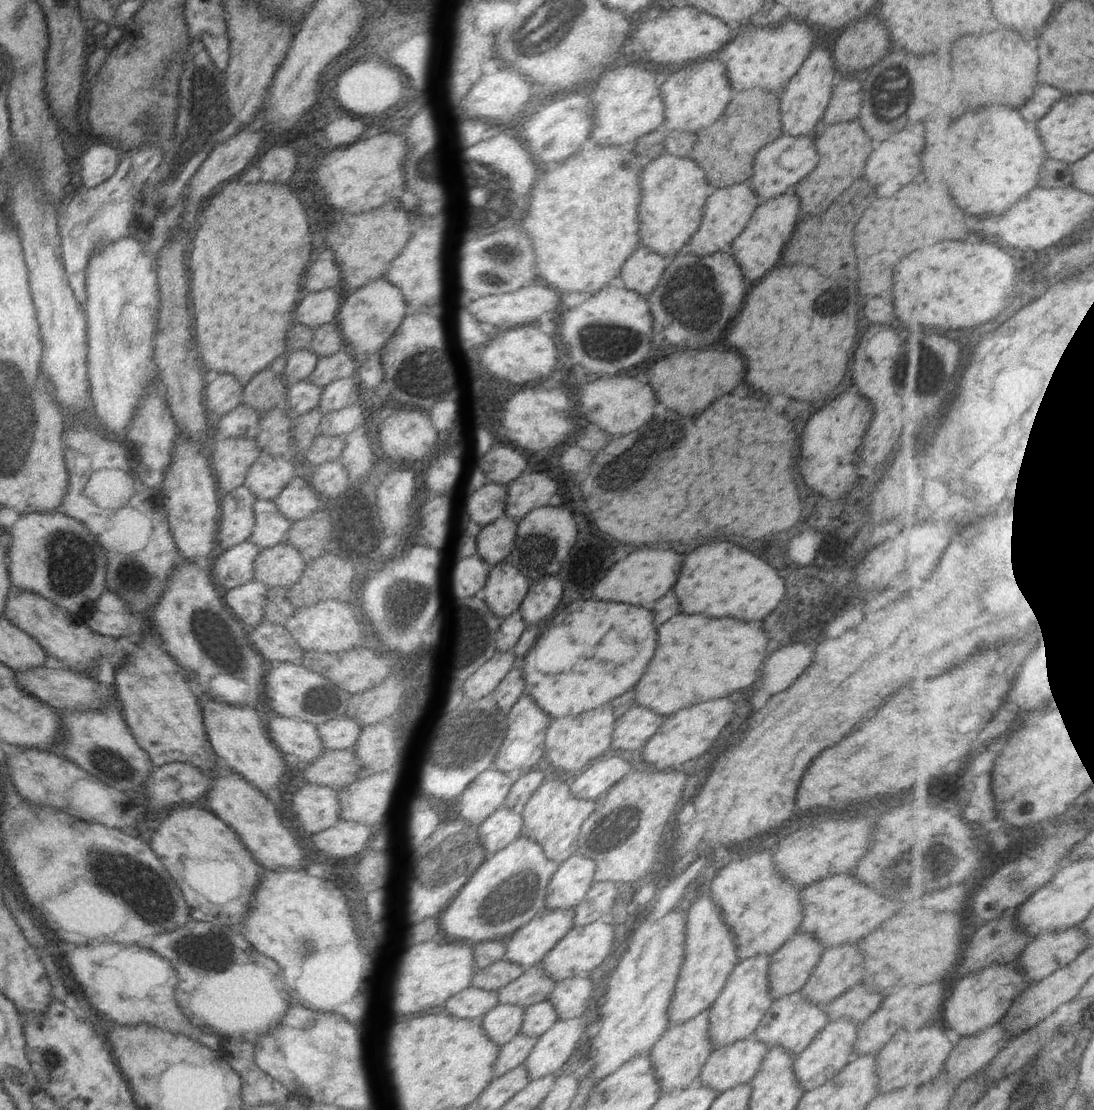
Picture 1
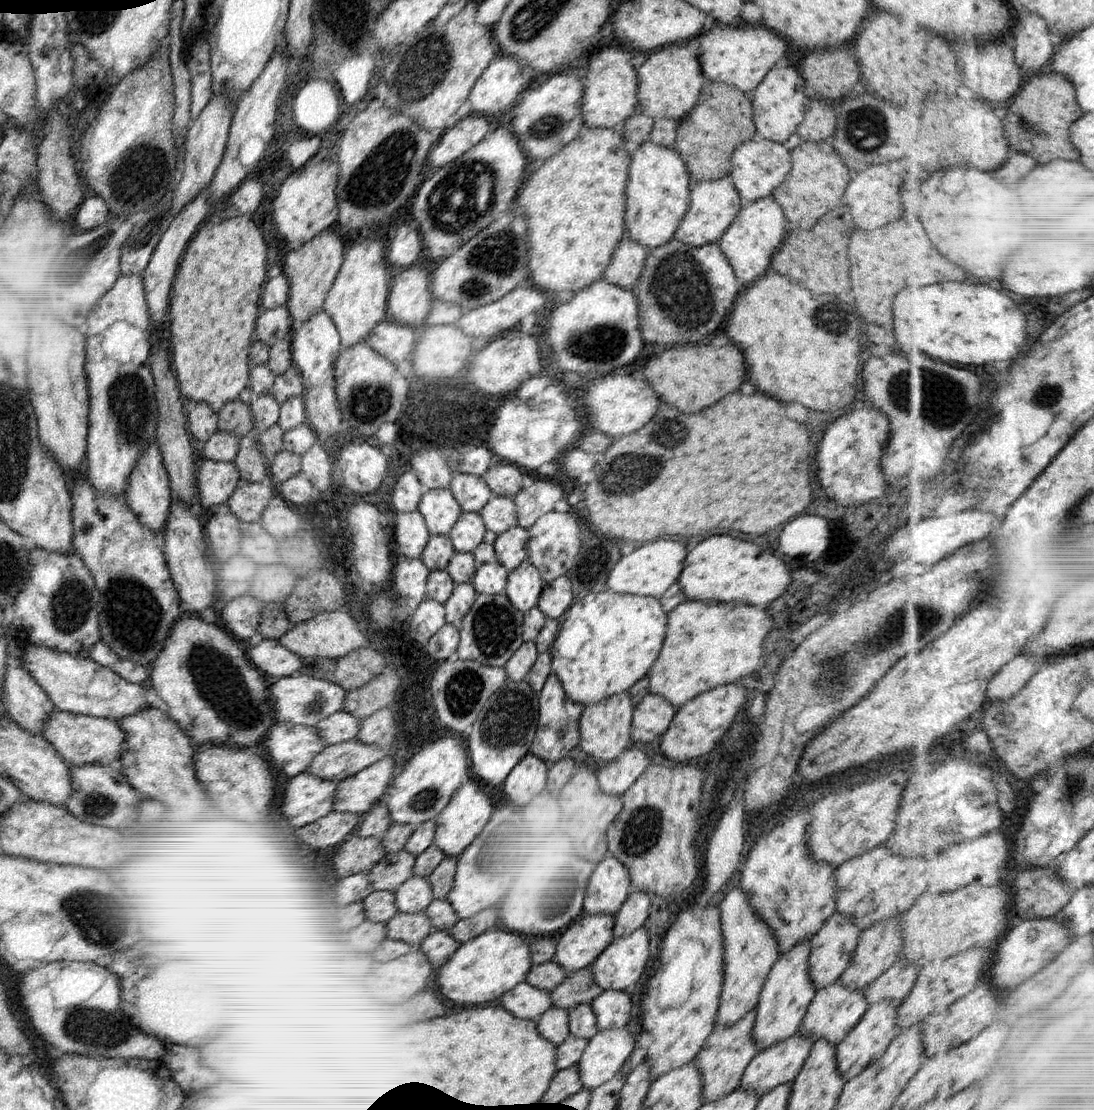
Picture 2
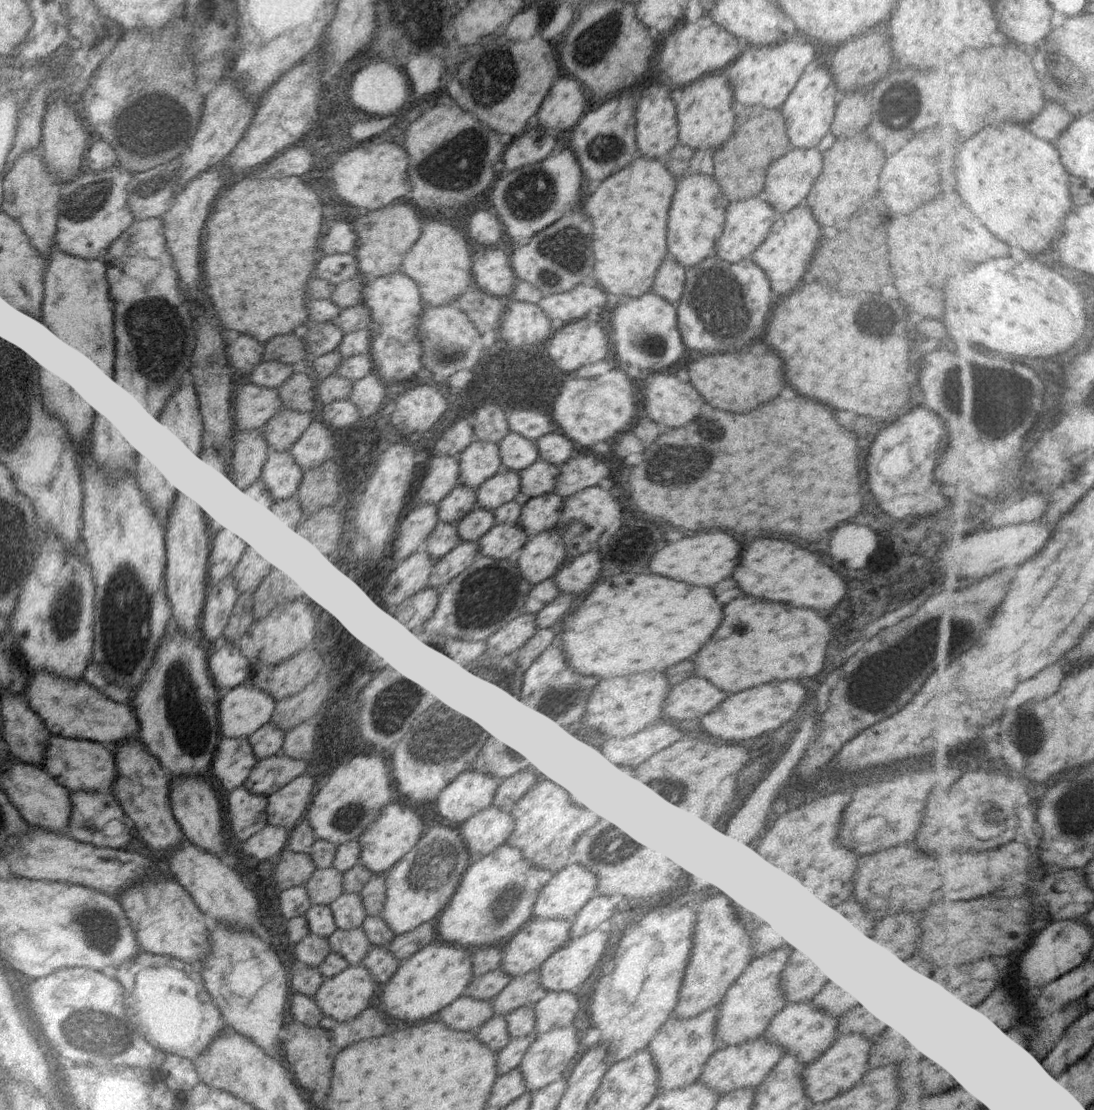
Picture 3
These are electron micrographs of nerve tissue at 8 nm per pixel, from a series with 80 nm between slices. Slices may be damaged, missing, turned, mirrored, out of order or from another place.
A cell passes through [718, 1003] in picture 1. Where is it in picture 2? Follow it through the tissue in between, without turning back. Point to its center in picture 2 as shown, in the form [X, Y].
[787, 993]

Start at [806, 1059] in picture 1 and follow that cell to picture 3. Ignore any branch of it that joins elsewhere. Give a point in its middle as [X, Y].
[843, 1065]

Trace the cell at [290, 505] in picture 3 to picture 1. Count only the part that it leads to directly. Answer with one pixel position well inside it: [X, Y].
[278, 567]

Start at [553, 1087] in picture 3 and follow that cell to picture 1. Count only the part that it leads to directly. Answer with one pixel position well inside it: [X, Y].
[553, 1107]

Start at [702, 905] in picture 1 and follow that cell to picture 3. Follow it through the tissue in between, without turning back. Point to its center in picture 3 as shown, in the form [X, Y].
[722, 950]

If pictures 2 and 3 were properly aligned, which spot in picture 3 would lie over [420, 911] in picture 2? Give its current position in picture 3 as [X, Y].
[353, 927]

